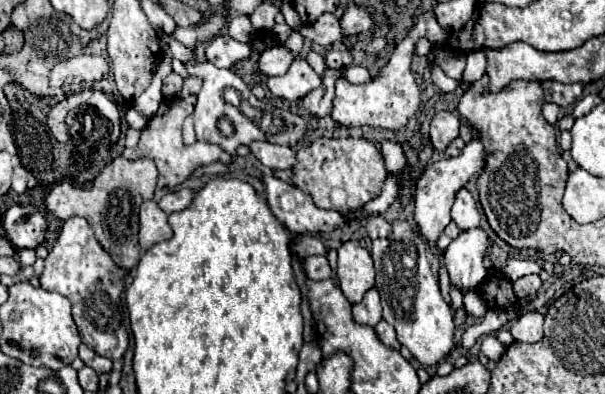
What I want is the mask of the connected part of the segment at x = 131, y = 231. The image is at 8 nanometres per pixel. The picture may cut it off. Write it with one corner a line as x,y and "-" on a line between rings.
117,156
109,166
101,170
101,174
93,180
89,190
73,186
69,180
53,186
45,196
47,212
57,216
59,220
67,220
71,216
83,216
95,230
97,242
111,254
113,262
123,270
133,270
141,258
141,248
137,240
139,232
139,216
129,214
129,194
139,194
143,200
151,200
157,184
157,168
149,158
127,160
125,156

